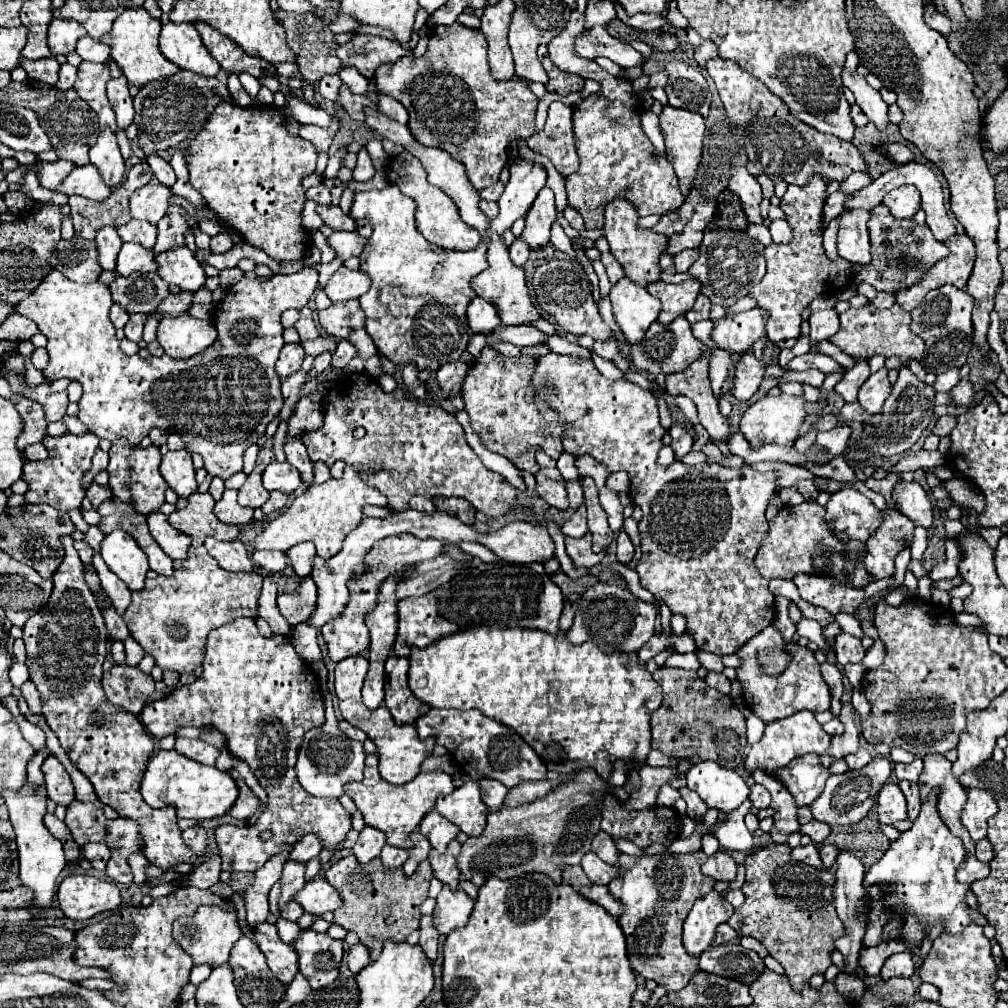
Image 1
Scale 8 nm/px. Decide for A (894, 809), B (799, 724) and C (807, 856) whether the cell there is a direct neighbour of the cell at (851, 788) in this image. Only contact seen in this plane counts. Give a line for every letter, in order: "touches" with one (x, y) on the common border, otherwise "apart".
A: touches (880, 789)
B: apart
C: apart

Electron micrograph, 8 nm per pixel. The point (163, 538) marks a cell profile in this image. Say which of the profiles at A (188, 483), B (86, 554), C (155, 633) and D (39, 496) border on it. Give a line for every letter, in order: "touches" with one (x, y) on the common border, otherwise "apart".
A: apart
B: apart
C: touches (187, 555)
D: apart

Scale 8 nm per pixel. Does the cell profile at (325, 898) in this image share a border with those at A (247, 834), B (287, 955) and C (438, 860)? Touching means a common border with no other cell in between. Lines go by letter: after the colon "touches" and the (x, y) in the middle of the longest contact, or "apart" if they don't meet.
A: apart
B: apart
C: apart

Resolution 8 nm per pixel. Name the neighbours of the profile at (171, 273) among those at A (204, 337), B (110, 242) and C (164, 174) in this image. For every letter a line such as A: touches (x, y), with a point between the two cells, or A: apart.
A: apart
B: apart
C: apart

